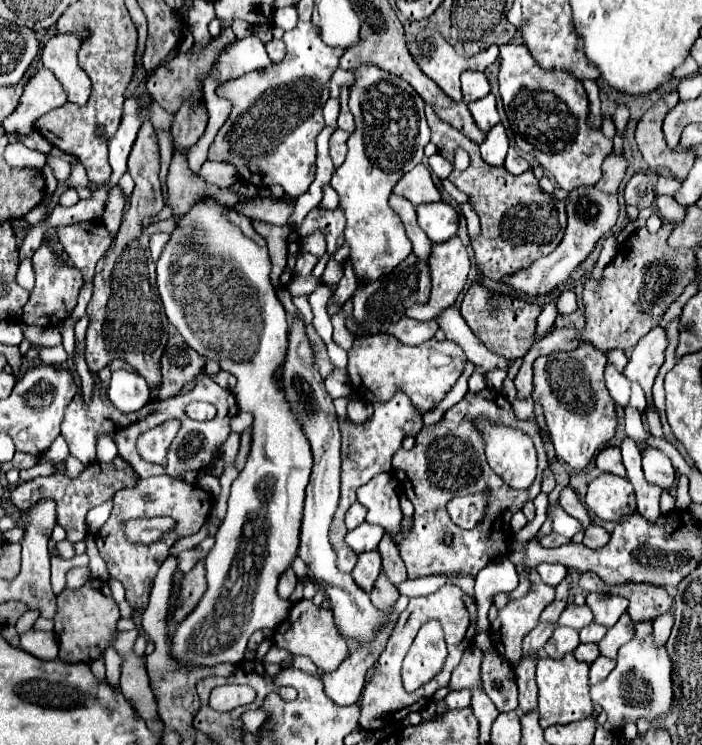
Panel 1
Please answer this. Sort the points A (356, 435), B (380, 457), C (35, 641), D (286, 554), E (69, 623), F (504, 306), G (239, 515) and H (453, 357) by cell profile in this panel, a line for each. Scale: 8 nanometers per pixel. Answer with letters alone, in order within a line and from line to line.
A B
C
D G
E
F
H

